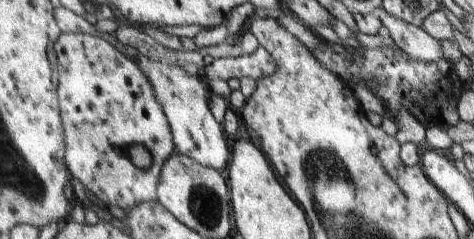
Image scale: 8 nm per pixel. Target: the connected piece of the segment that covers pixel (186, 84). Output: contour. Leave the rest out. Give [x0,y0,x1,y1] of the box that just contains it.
[136,54,232,170]

